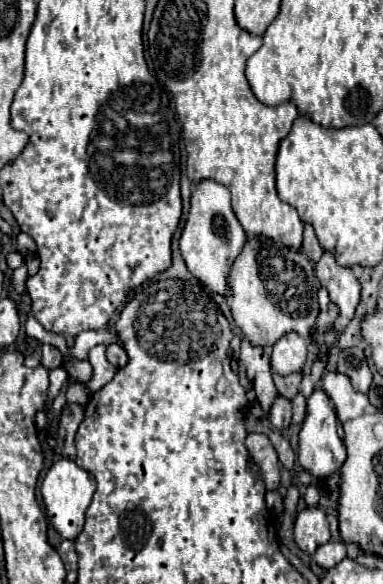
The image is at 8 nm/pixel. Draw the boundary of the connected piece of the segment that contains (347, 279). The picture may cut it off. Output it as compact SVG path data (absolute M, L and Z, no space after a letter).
M325 252L323 258L315 266L315 272L317 272L321 286L329 292L331 302L337 304L339 316L351 320L357 304L361 302L361 294L359 294L361 288L359 288L359 282L355 278L353 270L337 266L333 256L329 256L329 252Z

